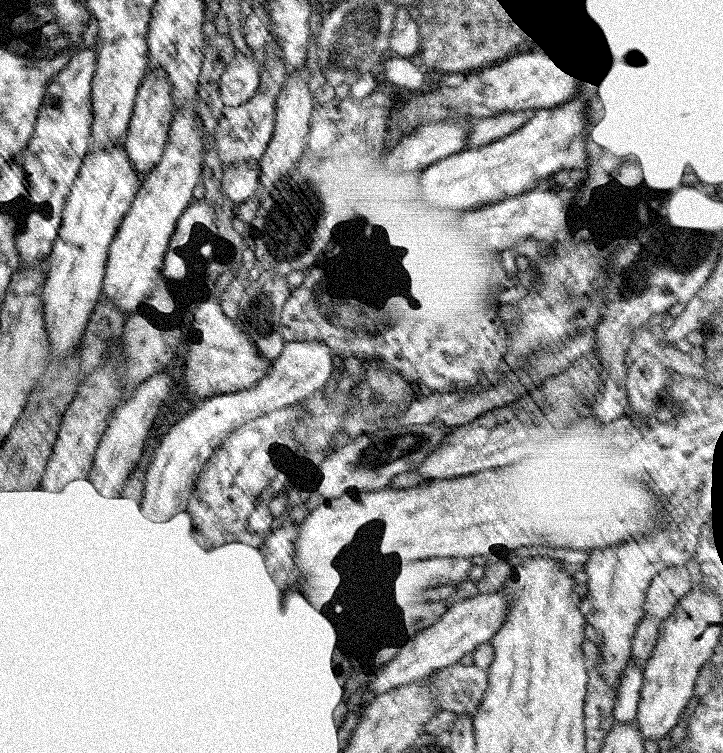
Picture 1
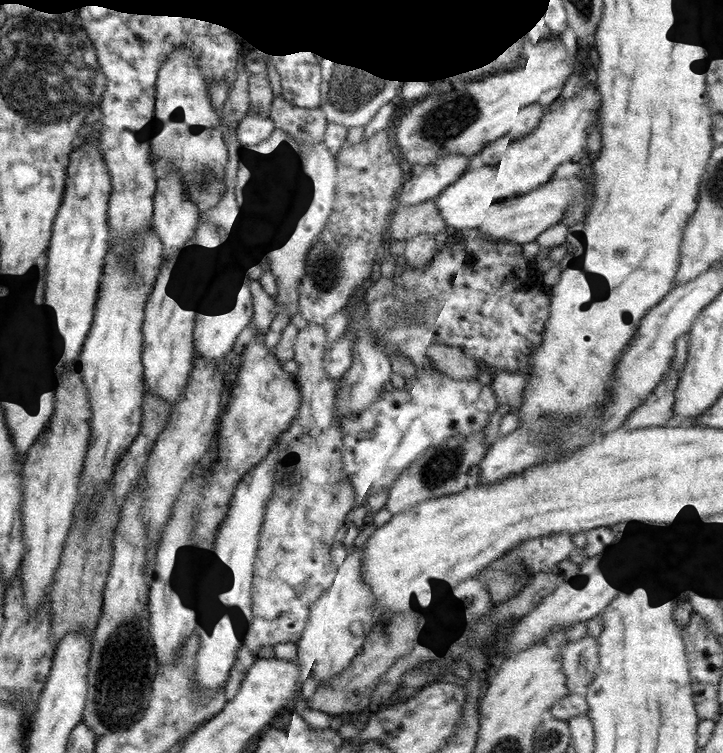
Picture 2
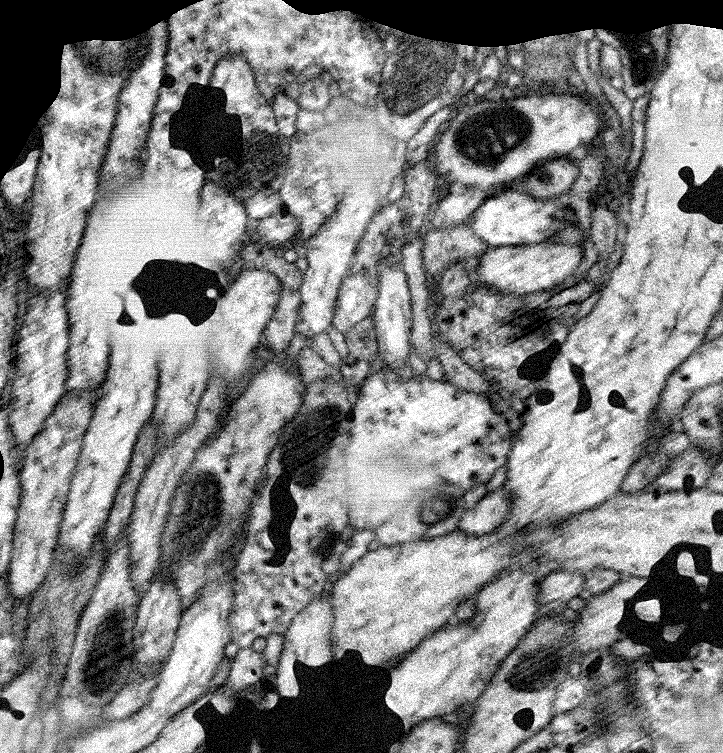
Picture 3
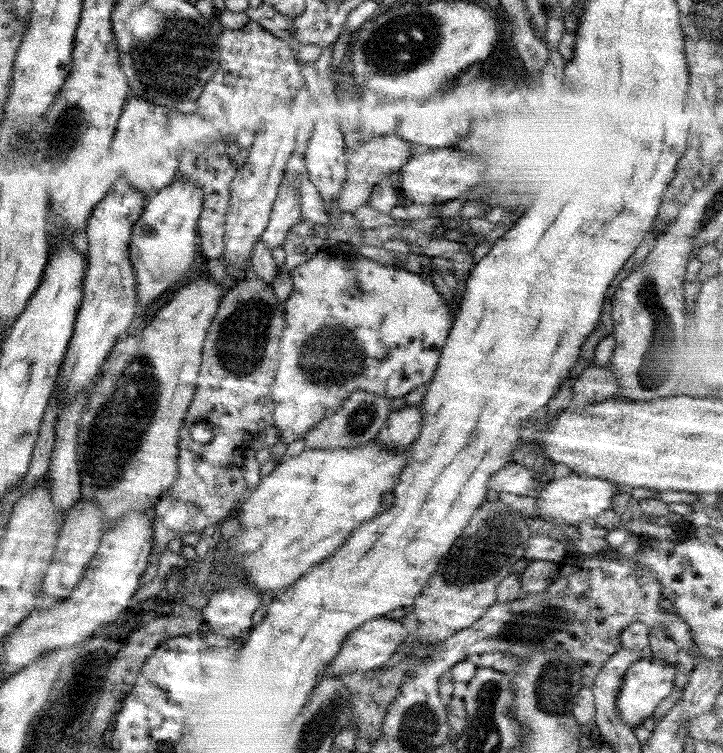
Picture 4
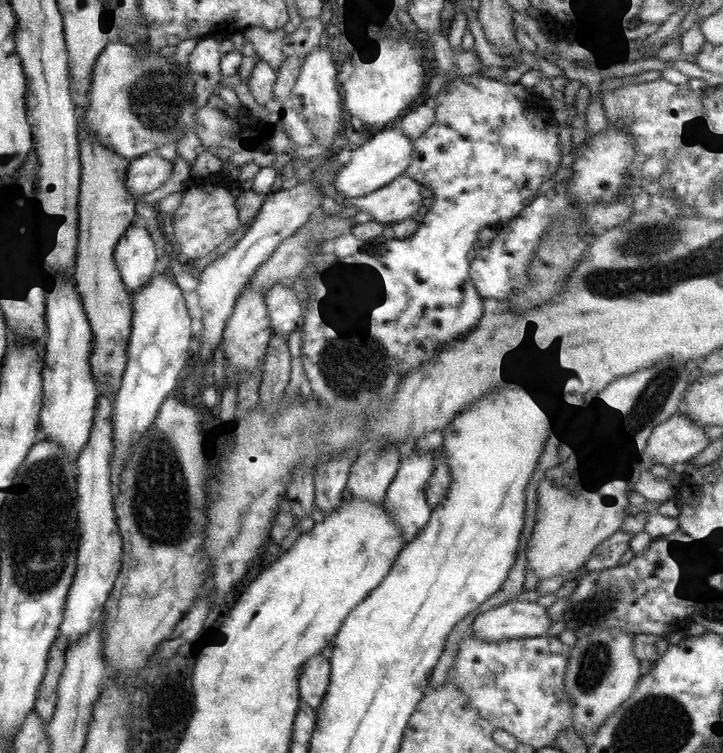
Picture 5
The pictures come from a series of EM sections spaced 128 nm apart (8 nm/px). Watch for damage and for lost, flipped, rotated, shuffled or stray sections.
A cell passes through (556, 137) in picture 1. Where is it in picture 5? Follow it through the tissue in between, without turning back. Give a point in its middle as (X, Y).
(384, 157)

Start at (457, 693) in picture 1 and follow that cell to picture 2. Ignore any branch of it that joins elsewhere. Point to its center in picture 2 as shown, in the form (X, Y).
(579, 658)

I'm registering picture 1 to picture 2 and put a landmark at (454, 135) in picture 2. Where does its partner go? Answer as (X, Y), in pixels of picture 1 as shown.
(433, 121)

